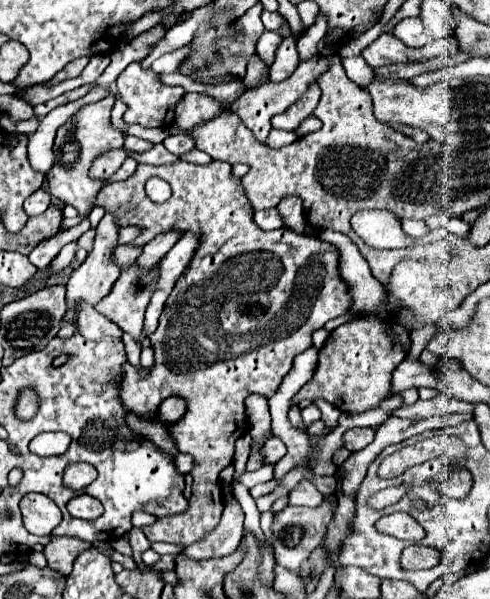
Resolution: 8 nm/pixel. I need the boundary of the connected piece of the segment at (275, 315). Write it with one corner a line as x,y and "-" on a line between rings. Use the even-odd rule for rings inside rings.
173,161
161,167
139,165
135,175
129,177
127,181
113,183
101,189
95,205
103,207
105,213
113,213
115,223
119,227
135,225
141,229
141,235
129,243
131,247
145,247
155,235
167,233
171,229
177,229
183,233
193,231
199,239
197,251
217,253
219,249
224,249
225,245
229,245
229,241
237,241
237,245
241,245
241,269
239,269
241,277
239,279
235,279
233,273
227,273
229,279
211,279
211,287
203,279
199,283
189,283
187,271
183,273
183,277
177,279
165,303
169,307
165,307
159,327
151,335
151,343
155,351
155,367
149,371
147,377
141,377
131,365
127,365
119,381
121,403
125,405
127,413
133,413
141,419
155,417
155,413
159,411
159,403
167,397
183,397
187,403
185,415
177,423
171,423
167,431
171,433
177,451
189,453
193,457
193,469
191,469
193,487
191,487
189,505
183,513
157,517
153,525
141,527
145,537
151,543
165,541
165,543
179,543
187,547
199,541
205,533
213,531
221,519
225,501
223,501
223,489
217,481
219,481
221,469
225,469
233,461
235,441
247,433
247,423
245,423
247,395
259,393
259,395
265,395
267,399
273,397
283,377
293,367
295,355
303,353
305,349
313,345
311,341
313,333
321,329
329,319
345,315
351,309
353,299
349,295
349,285
343,281
341,271
339,271
339,249
333,243
321,241
319,237
309,237
305,233
295,233
293,229
277,229
277,231
259,229
253,221
253,209
245,195
245,189
241,187
241,179
233,177
229,163
213,161
209,165
193,165
185,161
-
153,175
161,175
161,179
167,181
173,189
173,195
163,203
151,201
145,193
145,183
-
123,205
127,205
125,213
121,213
-
245,253
251,255
249,263
245,261
-
253,305
261,307
259,317
251,317
241,311
243,307
253,307

